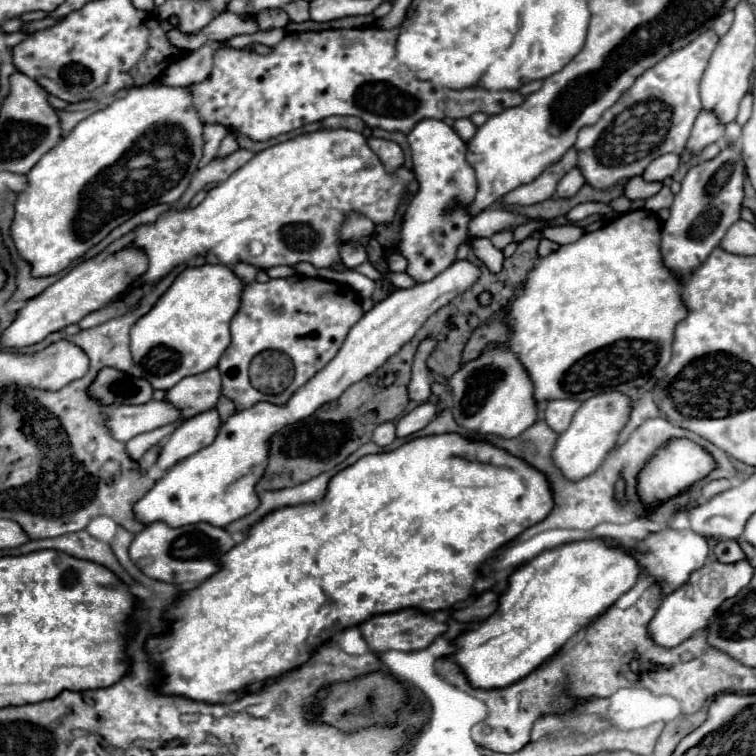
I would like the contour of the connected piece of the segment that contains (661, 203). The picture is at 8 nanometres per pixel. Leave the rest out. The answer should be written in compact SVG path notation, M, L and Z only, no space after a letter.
M661 188L659 194L655 194L653 198L647 200L645 208L657 212L657 210L661 210L661 208L669 208L671 202L673 202L673 194L671 194L671 190L669 190L669 188Z

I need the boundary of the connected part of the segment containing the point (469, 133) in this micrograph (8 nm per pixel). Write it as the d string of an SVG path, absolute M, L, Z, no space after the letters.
M457 118L457 120L453 120L453 130L467 142L469 138L473 138L477 128L475 128L475 124L469 118Z

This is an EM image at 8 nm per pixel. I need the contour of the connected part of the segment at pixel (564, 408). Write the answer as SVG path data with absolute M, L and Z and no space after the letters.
M551 400L545 410L547 426L557 434L565 432L569 428L569 422L577 408L579 408L579 402L575 402L575 400Z

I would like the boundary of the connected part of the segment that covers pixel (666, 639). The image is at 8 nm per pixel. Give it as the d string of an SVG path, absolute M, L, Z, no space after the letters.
M745 560L735 562L735 564L723 564L723 562L713 562L711 566L703 566L699 570L695 570L689 578L687 584L683 584L681 588L677 588L675 592L671 592L657 608L655 616L651 618L647 630L649 636L653 640L653 644L661 646L661 648L673 648L677 644L681 644L683 640L687 640L689 636L693 636L695 630L701 630L709 624L711 616L715 614L715 610L727 600L733 598L741 588L745 588L751 578L753 578L753 566Z

